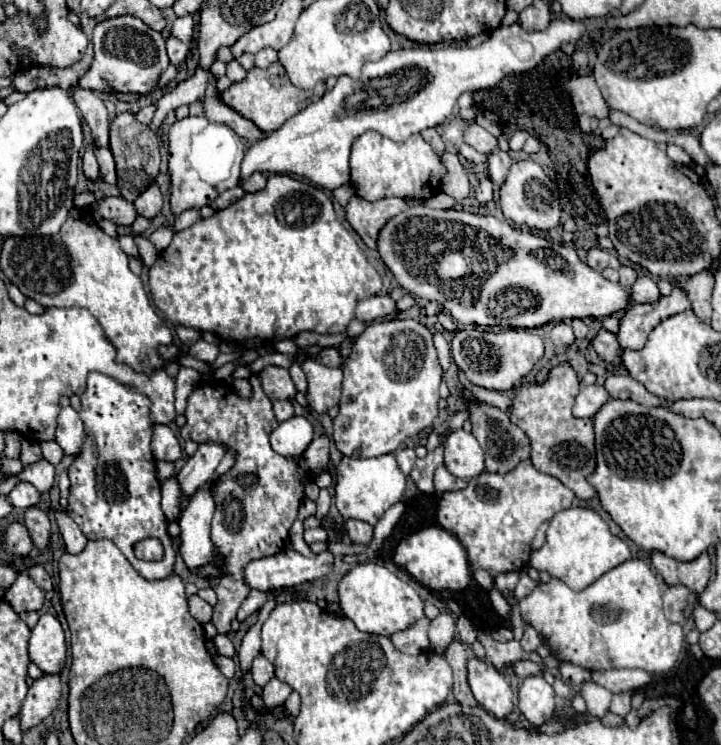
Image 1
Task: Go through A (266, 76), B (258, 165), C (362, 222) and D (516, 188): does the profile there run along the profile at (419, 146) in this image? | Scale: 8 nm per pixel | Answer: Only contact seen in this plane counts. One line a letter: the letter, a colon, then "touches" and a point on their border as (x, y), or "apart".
A: apart
B: touches (380, 135)
C: touches (380, 198)
D: apart

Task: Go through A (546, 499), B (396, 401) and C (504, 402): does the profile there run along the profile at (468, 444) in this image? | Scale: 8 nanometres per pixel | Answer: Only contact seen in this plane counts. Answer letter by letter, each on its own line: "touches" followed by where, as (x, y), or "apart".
A: touches (477, 475)
B: apart
C: apart

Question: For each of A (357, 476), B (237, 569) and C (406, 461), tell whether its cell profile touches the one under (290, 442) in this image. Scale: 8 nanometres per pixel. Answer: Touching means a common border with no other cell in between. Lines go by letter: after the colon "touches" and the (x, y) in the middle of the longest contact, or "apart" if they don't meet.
A: apart
B: touches (276, 451)
C: apart

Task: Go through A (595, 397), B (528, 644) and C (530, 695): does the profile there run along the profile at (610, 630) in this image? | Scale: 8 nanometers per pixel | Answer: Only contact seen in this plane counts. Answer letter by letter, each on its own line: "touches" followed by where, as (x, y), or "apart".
A: apart
B: touches (537, 632)
C: apart

